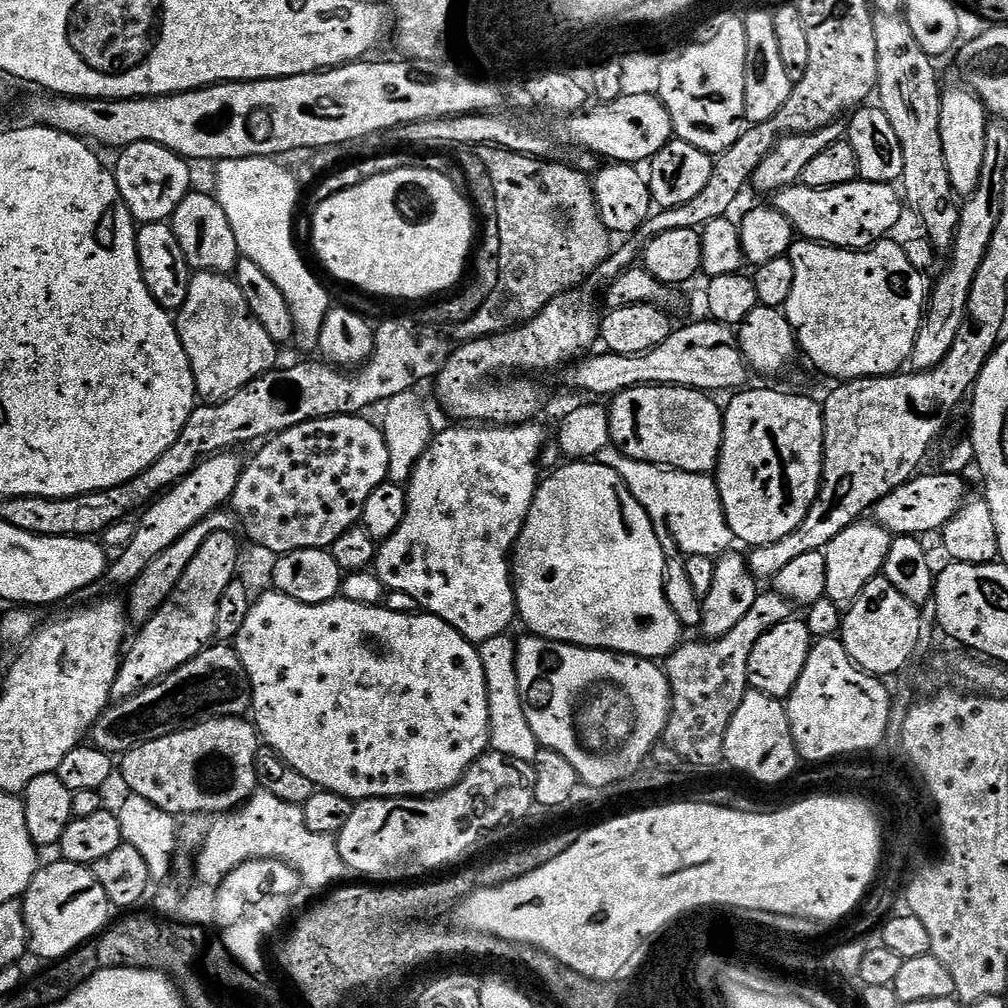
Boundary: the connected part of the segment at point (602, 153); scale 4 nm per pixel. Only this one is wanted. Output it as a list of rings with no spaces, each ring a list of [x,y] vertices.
[[[651,92],[622,95],[616,101],[597,103],[587,110],[569,115],[564,120],[564,132],[577,144],[577,149],[595,152],[605,161],[640,166],[651,161],[674,139],[672,116]]]

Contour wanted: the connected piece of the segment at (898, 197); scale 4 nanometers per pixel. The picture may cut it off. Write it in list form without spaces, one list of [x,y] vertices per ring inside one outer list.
[[[857,178],[854,182],[834,186],[833,188],[811,188],[804,183],[784,188],[775,193],[774,207],[792,223],[793,229],[803,239],[812,240],[815,244],[829,244],[832,248],[850,248],[868,250],[872,245],[879,244],[896,228],[896,223],[906,216],[906,201],[901,189],[896,184],[879,184]]]

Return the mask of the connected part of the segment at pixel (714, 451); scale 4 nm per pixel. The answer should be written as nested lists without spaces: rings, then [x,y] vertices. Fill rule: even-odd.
[[[647,384],[611,397],[612,444],[630,460],[674,468],[677,472],[715,473],[724,445],[724,414],[711,395],[697,388]]]

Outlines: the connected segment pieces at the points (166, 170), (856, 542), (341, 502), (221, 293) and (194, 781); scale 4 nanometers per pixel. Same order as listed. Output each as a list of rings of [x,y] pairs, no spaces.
[[[134,142],[119,153],[114,164],[116,185],[132,211],[132,219],[140,224],[163,224],[171,221],[174,210],[193,191],[192,172],[189,161],[171,152],[166,146],[158,146],[154,142]]]
[[[861,518],[855,524],[846,526],[838,538],[829,542],[823,549],[826,558],[826,596],[842,610],[854,606],[858,594],[866,590],[866,586],[875,576],[881,575],[886,562],[886,554],[890,554],[890,546],[893,542],[892,533],[886,531],[883,526],[872,518]]]
[[[357,414],[302,422],[263,441],[255,449],[256,457],[245,463],[230,501],[243,523],[244,520],[248,523],[253,545],[269,548],[279,554],[311,548],[331,549],[333,542],[342,538],[346,530],[361,523],[366,498],[370,498],[370,494],[374,494],[374,490],[388,480],[390,466],[390,450],[386,446],[381,425],[371,424],[368,418],[367,415]]]
[[[196,272],[190,282],[190,294],[175,321],[196,379],[197,393],[205,401],[229,400],[250,382],[273,371],[278,345],[266,326],[252,313],[239,284],[231,275]]]
[[[243,717],[201,721],[194,727],[184,728],[164,738],[129,747],[122,760],[122,778],[128,790],[175,816],[200,812],[212,816],[233,811],[247,803],[258,788],[256,758],[260,751],[260,736],[255,725],[246,721]]]

